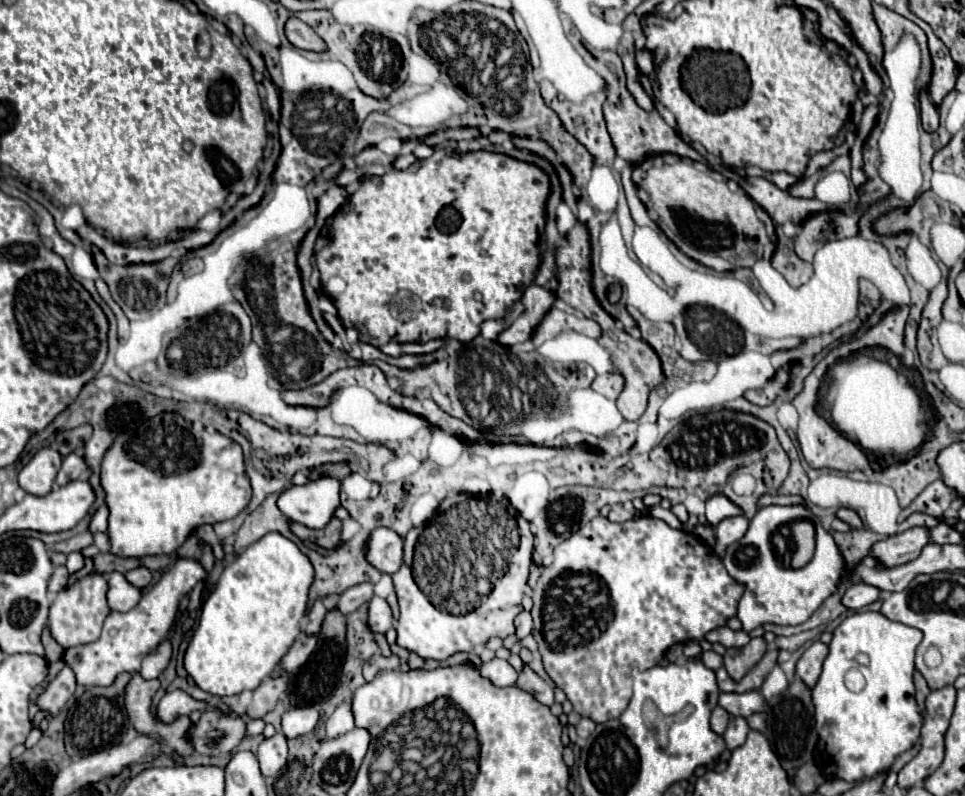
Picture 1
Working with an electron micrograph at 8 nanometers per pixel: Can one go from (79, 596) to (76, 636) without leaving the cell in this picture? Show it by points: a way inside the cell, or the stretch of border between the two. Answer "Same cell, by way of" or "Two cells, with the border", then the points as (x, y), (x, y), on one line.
Same cell, by way of (68, 615)

